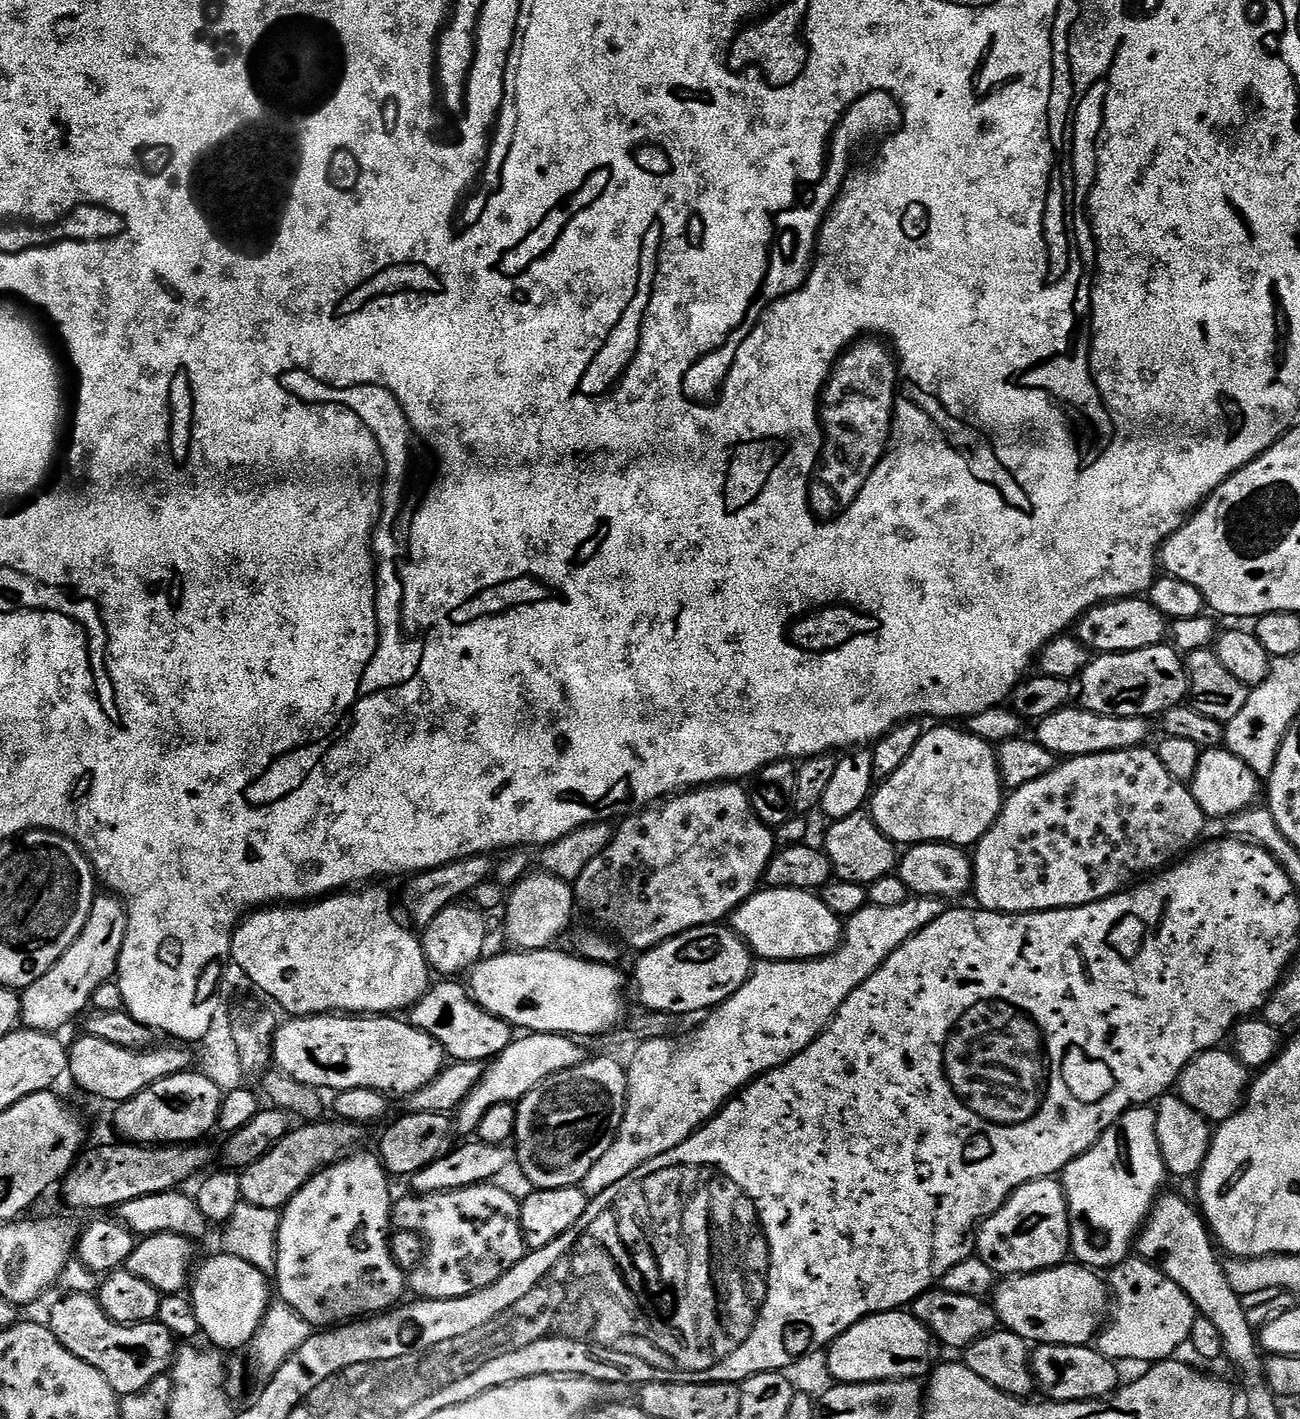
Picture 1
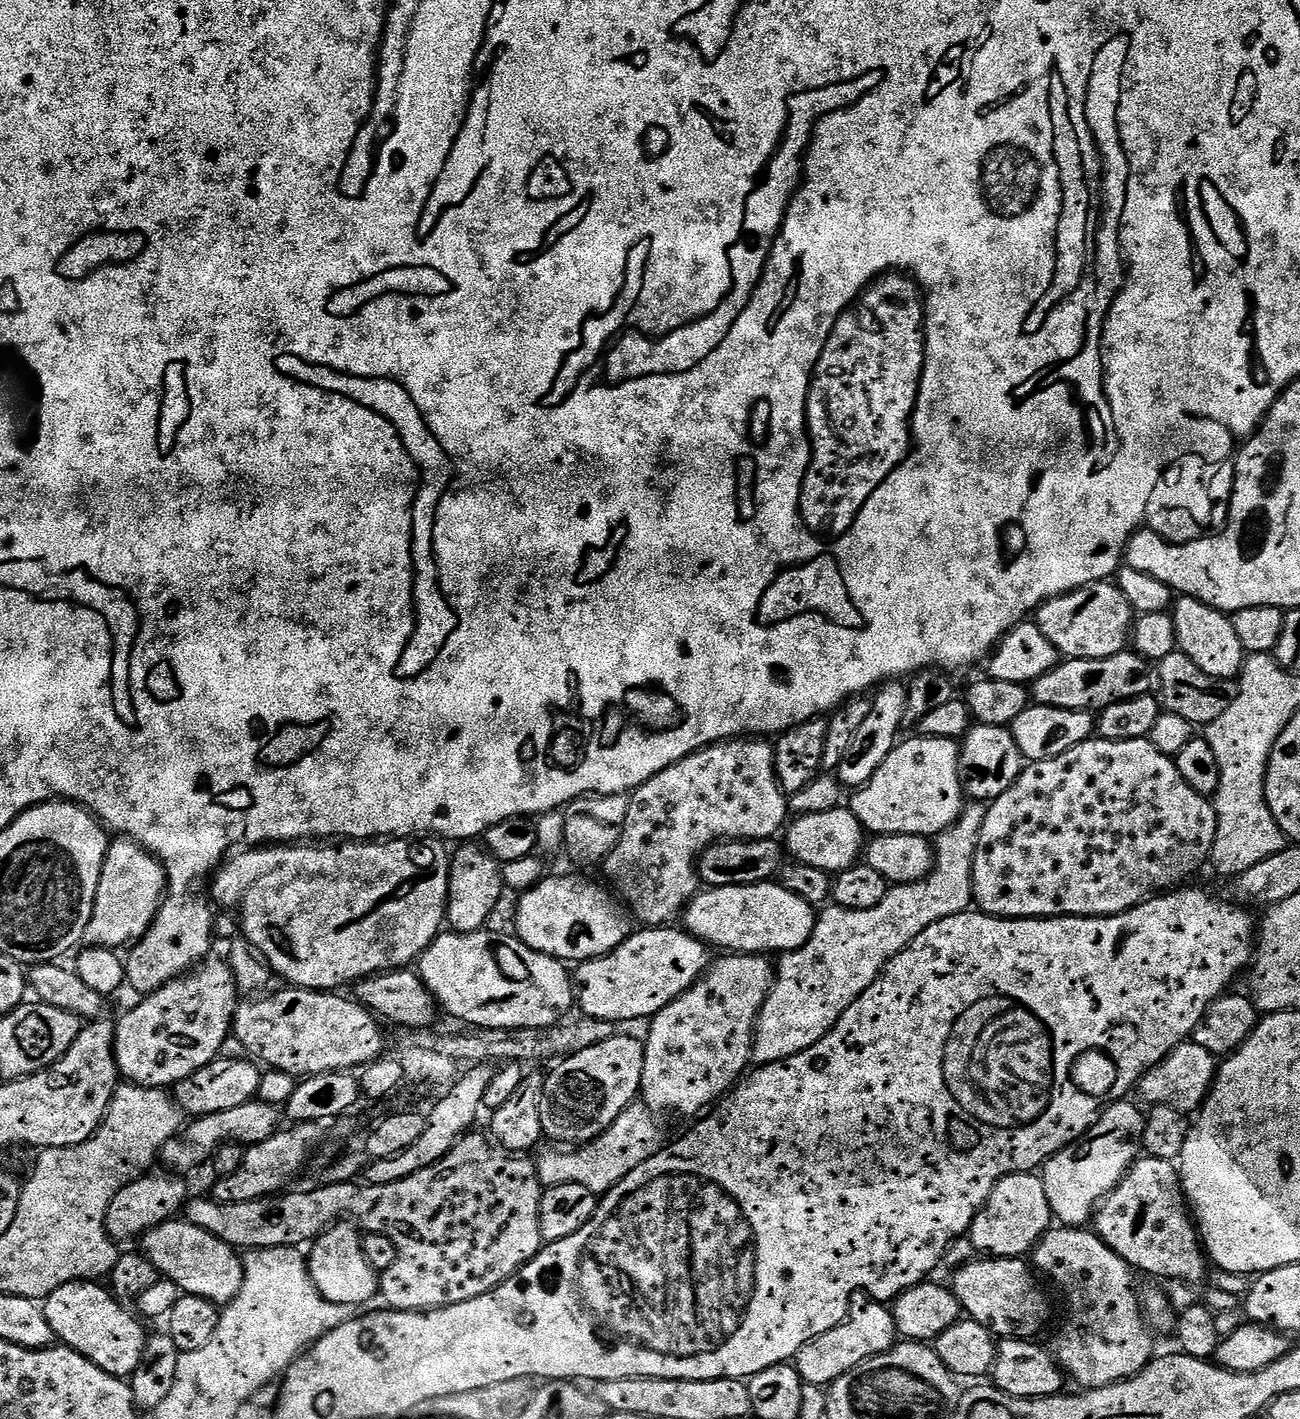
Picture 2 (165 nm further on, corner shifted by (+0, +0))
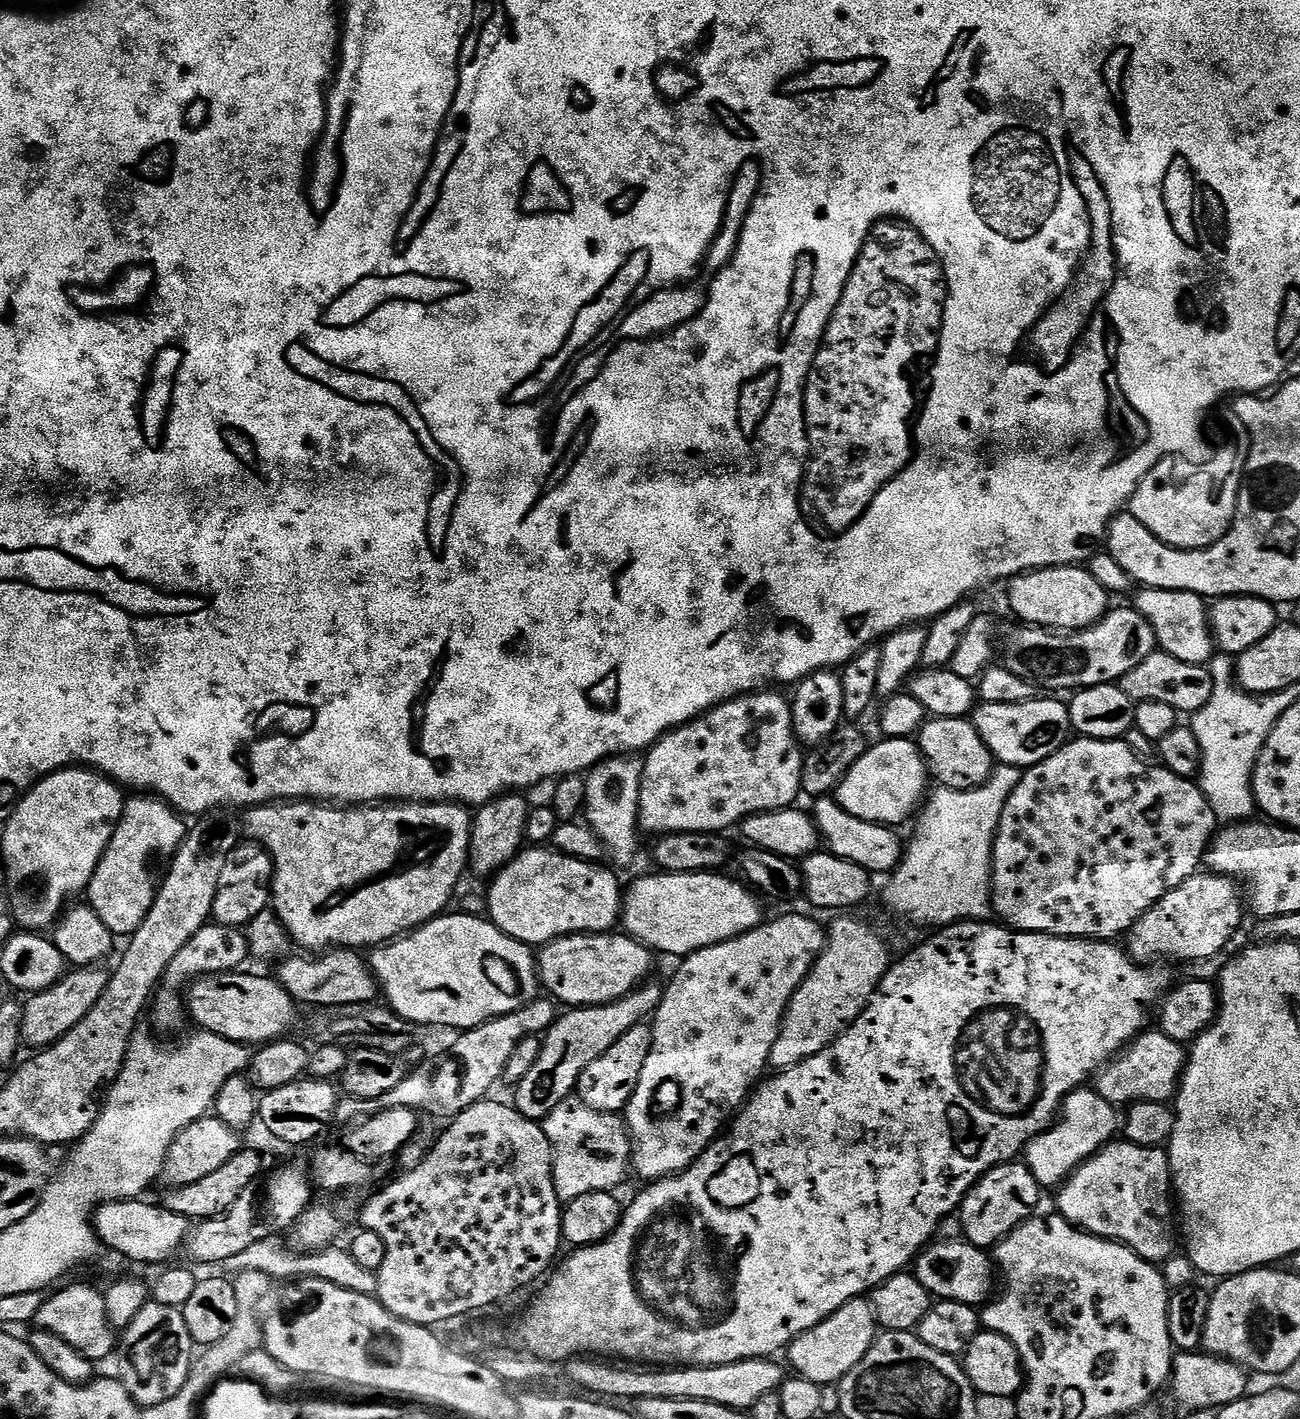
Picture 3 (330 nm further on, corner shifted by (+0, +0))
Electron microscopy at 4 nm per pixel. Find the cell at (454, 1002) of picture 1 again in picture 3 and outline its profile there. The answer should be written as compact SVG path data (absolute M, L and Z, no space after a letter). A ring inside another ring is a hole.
M329 950L323 954L317 955L315 958L304 958L308 960L288 960L285 959L284 965L280 968L280 973L278 973L278 979L281 986L291 994L293 1000L296 1001L297 1005L304 1006L350 1006L351 1004L371 1004L377 999L378 996L378 985L376 982L376 976L372 973L371 967L366 963L365 957L364 960L359 951L356 950Z

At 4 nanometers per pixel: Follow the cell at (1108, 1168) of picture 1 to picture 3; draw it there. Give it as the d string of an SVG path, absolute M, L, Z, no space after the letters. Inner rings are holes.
M1088 1086L1064 1098L1058 1113L1059 1119L1032 1137L1026 1145L1026 1163L1036 1181L1040 1183L1041 1189L1059 1189L1084 1161L1095 1156L1105 1144L1115 1137L1112 1136L1115 1132L1117 1135L1118 1112L1117 1116L1116 1112L1114 1105L1106 1102L1106 1098L1097 1095Z

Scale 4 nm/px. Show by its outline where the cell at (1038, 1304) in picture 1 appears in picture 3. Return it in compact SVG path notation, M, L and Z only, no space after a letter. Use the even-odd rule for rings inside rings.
M963 1239L933 1243L914 1261L916 1279L933 1297L973 1306L983 1305L993 1295L992 1272L994 1273L994 1264L989 1253L983 1248L975 1248Z

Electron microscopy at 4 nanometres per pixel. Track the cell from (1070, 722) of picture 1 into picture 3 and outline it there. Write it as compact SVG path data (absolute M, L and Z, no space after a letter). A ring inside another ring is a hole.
M1033 698L1021 704L981 703L973 711L970 717L973 726L1000 764L1012 764L1015 768L1027 770L1032 765L1050 758L1050 754L1068 743L1072 723L1067 703L1060 698L1044 699L1048 700Z

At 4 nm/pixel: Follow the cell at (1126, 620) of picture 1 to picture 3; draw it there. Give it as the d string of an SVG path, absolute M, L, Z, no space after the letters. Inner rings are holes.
M1064 564L1061 568L1035 568L1033 572L1012 577L1007 588L1008 604L1020 619L1017 621L1061 634L1094 626L1110 610L1110 593L1098 586L1094 574L1084 566Z

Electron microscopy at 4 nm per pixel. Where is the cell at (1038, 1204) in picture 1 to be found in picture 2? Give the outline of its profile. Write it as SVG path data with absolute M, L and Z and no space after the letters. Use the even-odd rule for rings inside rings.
M1016 1172L1012 1176L1003 1176L994 1186L990 1198L983 1208L976 1213L970 1229L970 1238L974 1242L977 1253L988 1258L1024 1258L1039 1244L1042 1237L1053 1227L1054 1217L1050 1210L1050 1202L1046 1202L1046 1190L1043 1179L1031 1172Z

